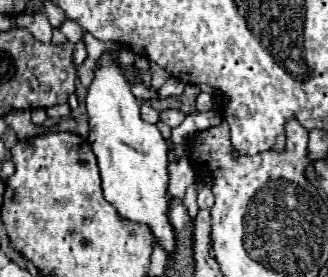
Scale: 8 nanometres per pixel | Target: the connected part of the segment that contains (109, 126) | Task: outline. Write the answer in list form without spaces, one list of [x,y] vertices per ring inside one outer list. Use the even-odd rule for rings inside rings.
[[[107,54],[101,58],[95,80],[89,86],[87,94],[87,114],[89,114],[89,138],[93,154],[97,156],[97,166],[101,172],[101,186],[105,200],[117,210],[123,220],[139,222],[149,228],[153,234],[153,246],[161,246],[167,254],[175,250],[173,226],[167,218],[169,200],[167,200],[167,150],[169,144],[181,144],[195,130],[205,130],[217,126],[223,116],[219,110],[193,112],[173,128],[171,138],[163,138],[155,124],[141,120],[139,102],[131,94],[131,84],[123,76],[121,68],[115,62],[115,56]]]

